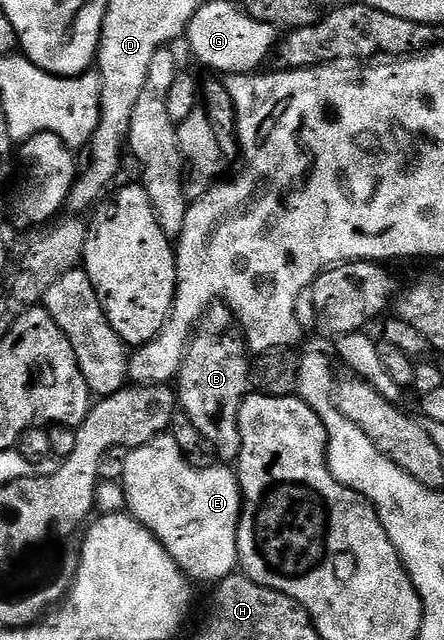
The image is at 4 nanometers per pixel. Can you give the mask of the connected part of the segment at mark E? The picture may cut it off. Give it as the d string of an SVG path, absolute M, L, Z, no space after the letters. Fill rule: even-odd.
M163 434L148 442L139 448L132 448L126 452L126 461L124 462L124 474L122 475L120 485L123 494L126 495L125 511L134 517L134 520L143 525L164 546L164 550L176 562L178 569L184 573L191 581L203 580L207 586L213 586L226 576L235 575L239 567L238 562L238 523L242 517L242 488L238 484L238 474L230 466L211 466L208 468L197 468L194 464L189 464L186 455L176 446L176 438L173 434Z

